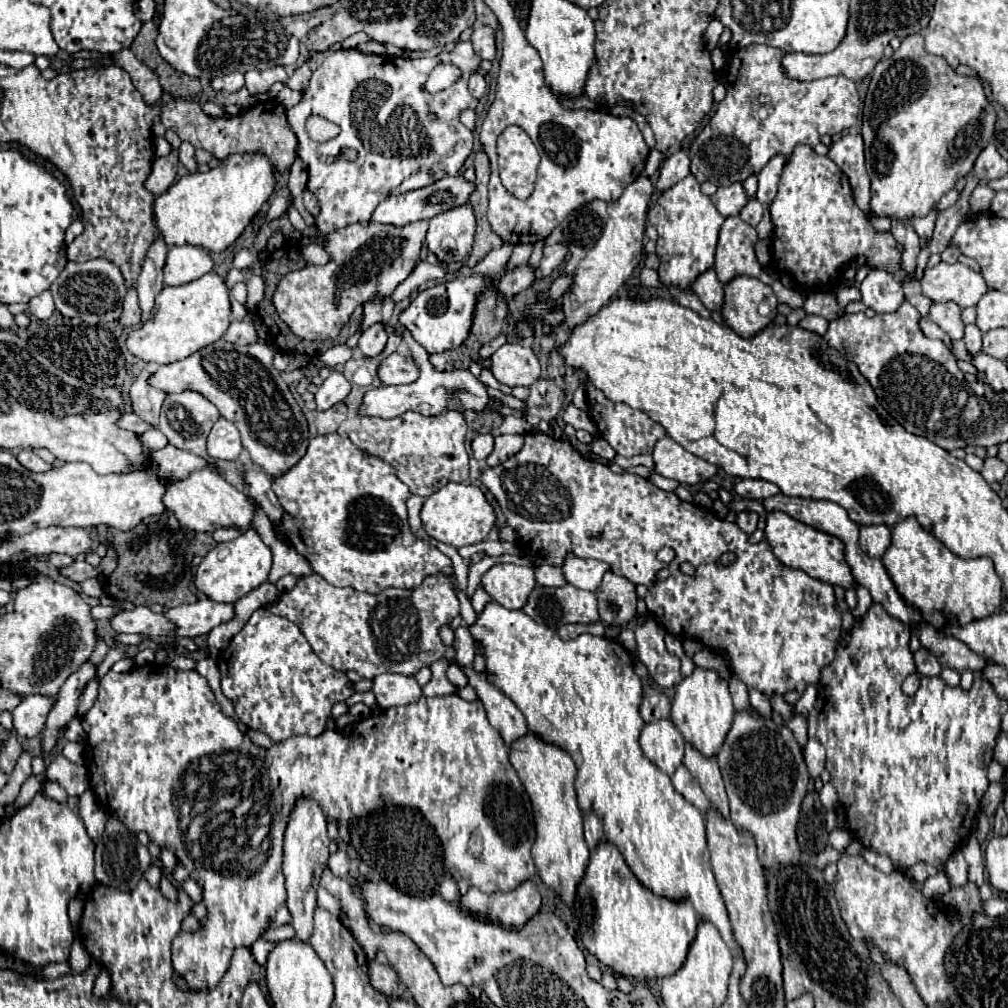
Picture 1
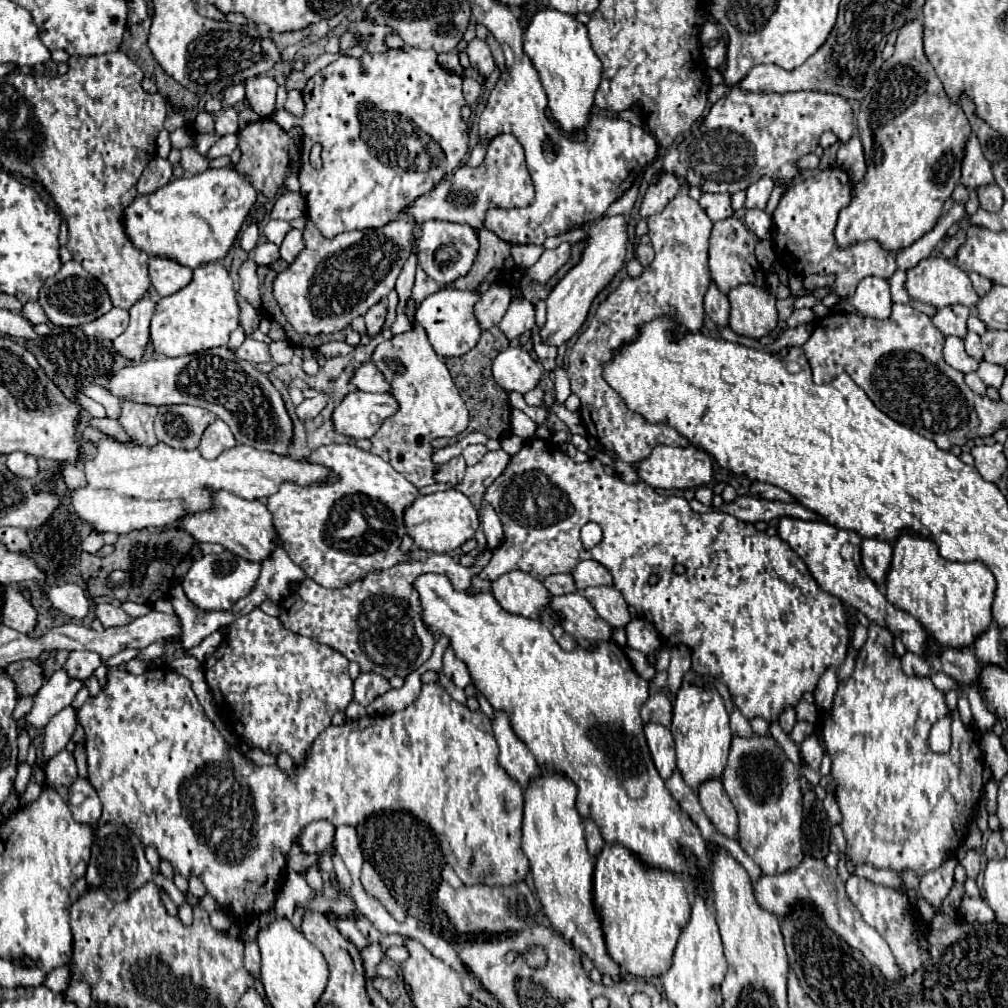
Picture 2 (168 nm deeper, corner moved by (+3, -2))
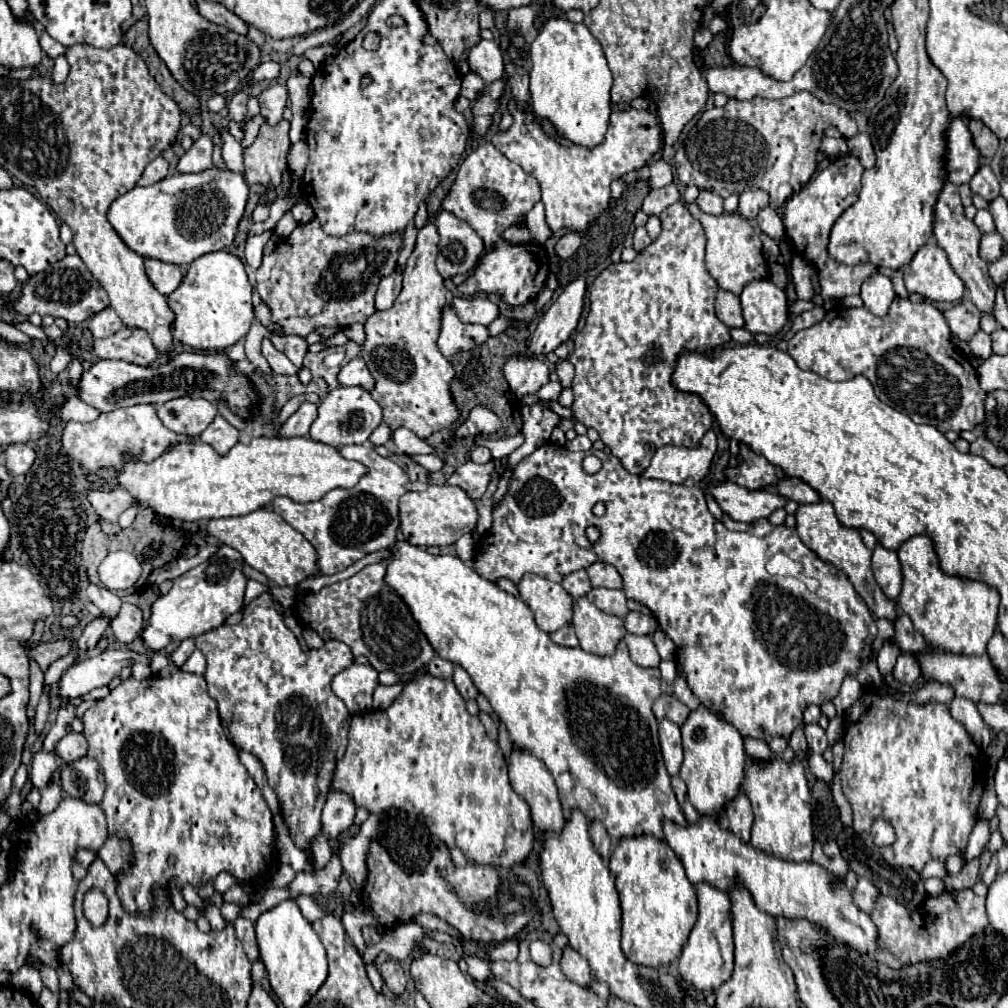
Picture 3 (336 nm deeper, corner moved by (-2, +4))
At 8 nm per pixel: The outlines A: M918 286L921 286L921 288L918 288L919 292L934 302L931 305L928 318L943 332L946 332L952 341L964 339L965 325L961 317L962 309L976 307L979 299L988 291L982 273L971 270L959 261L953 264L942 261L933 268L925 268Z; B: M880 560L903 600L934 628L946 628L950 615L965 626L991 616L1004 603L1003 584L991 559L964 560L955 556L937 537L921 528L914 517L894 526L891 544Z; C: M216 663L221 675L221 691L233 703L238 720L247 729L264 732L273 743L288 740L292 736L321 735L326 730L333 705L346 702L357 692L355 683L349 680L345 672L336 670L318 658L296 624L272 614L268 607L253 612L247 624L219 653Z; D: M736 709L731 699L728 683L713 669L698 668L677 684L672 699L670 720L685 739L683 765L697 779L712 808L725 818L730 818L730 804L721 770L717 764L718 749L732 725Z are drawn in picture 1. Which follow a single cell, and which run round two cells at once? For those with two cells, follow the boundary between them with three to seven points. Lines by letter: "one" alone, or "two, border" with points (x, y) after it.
A: two, border (934, 302), (954, 301), (962, 308)
B: one
C: one
D: two, border (686, 743), (690, 743), (707, 757), (715, 757)

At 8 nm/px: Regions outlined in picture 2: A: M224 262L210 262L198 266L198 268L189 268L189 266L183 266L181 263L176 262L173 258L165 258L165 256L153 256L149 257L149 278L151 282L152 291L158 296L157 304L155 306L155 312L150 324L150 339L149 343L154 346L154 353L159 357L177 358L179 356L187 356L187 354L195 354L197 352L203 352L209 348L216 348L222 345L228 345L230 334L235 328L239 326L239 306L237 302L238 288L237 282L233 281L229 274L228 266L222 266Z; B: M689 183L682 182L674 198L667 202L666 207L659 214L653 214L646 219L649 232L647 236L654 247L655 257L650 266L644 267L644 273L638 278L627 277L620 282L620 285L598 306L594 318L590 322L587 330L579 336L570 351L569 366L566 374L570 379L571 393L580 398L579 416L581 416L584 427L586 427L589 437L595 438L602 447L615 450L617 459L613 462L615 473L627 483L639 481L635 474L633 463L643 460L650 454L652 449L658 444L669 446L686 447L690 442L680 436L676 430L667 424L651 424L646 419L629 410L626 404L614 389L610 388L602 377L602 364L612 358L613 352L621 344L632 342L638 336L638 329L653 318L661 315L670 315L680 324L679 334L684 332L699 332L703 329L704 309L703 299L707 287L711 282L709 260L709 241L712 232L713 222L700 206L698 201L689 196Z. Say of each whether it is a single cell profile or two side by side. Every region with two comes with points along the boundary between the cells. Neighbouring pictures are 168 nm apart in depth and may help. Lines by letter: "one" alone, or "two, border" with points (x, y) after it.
A: two, border (194, 269), (191, 280), (184, 287), (169, 295), (158, 297)
B: one

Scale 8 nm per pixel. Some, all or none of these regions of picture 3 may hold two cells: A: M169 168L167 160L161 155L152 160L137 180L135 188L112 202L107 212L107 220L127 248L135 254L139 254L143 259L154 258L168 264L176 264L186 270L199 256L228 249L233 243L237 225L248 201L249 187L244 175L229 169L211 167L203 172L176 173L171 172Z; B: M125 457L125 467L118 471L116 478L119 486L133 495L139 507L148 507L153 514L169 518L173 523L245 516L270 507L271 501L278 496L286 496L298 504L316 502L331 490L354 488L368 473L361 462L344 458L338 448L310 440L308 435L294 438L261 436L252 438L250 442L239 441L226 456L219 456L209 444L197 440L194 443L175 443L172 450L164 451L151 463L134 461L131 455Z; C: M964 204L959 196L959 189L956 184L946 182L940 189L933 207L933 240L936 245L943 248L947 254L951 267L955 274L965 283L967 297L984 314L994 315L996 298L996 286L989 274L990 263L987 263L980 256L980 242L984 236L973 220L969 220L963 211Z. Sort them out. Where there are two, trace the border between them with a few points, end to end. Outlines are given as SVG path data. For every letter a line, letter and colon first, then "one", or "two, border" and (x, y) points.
A: two, border (170, 173), (149, 185), (137, 185)
B: one
C: one

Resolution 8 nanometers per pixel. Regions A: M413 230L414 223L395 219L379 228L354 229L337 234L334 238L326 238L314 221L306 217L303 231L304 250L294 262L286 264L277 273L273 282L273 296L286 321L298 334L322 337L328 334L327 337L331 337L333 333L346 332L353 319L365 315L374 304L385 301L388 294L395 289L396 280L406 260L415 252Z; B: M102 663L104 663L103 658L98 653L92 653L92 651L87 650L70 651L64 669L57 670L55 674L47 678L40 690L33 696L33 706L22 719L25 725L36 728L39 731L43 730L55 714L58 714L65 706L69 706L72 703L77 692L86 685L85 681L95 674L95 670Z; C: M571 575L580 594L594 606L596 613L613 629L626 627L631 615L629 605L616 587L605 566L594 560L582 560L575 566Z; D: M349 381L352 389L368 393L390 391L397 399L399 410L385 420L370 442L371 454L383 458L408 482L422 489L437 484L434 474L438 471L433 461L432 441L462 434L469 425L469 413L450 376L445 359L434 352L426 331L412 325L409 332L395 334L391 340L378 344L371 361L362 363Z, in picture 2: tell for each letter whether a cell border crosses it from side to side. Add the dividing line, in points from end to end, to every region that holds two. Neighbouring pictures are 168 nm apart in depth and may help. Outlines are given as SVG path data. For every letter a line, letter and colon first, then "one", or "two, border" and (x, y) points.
A: one
B: two, border (64, 668), (70, 677), (84, 682)
C: two, border (612, 585), (589, 586), (583, 593)
D: two, border (370, 361), (384, 375), (390, 385), (390, 390)

